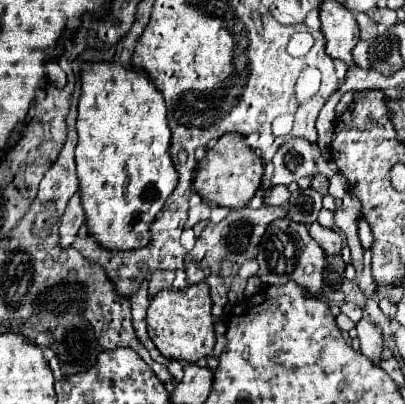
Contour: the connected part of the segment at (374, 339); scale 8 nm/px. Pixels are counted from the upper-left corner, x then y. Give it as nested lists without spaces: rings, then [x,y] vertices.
[[[362,318],[356,324],[356,332],[358,332],[358,340],[360,340],[360,352],[370,360],[382,360],[380,354],[384,348],[384,340],[382,340],[380,328],[376,328],[376,324],[372,324],[370,320]]]

